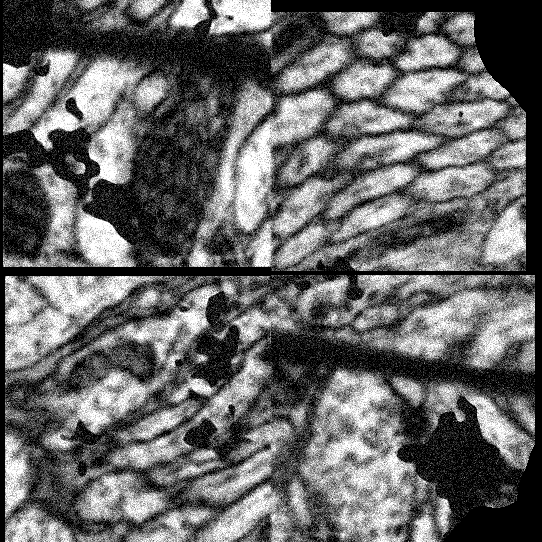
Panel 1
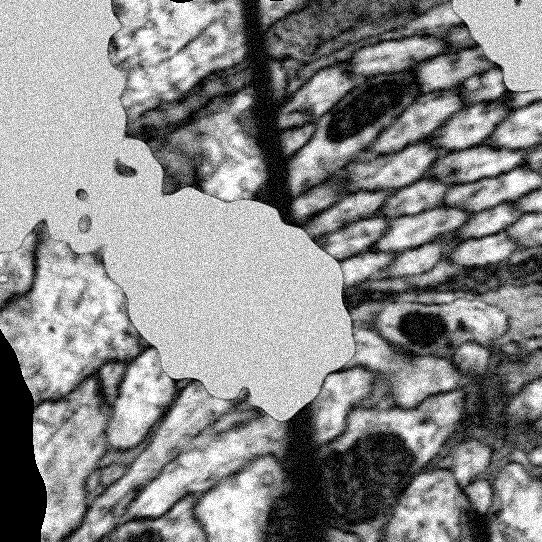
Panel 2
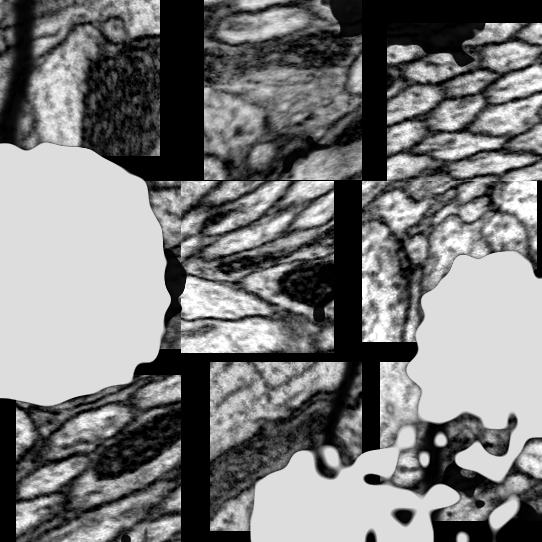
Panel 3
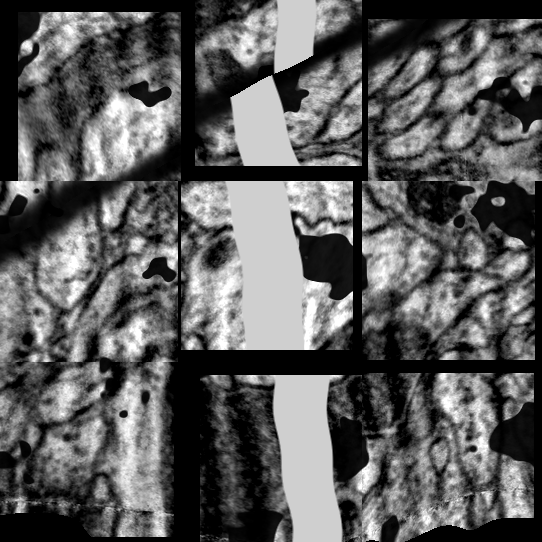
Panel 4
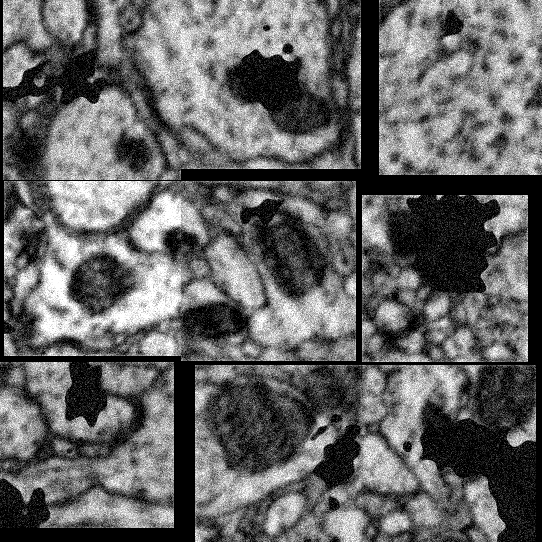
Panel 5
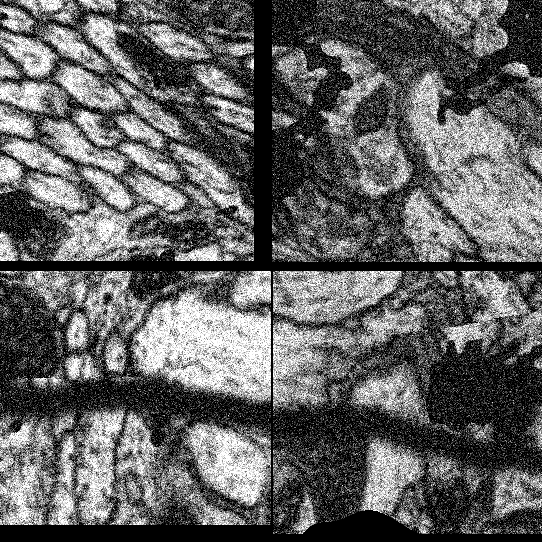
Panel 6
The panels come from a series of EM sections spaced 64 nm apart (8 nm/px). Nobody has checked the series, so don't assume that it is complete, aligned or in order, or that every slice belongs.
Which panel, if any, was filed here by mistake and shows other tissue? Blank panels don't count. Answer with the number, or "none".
5

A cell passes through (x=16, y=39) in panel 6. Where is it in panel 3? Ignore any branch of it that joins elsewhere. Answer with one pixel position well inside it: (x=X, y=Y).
(x=449, y=117)

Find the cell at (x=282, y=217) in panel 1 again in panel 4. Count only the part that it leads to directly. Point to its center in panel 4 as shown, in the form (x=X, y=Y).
(x=499, y=60)

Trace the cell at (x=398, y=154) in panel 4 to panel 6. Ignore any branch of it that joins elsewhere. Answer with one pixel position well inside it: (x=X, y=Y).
(x=149, y=189)

